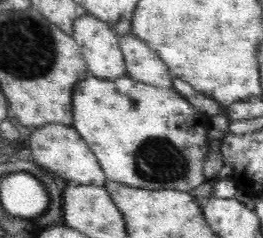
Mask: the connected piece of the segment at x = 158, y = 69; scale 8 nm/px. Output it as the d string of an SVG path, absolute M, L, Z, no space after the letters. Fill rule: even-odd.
M130 34L119 37L119 45L128 77L157 87L174 89L171 81L173 75L145 42Z

